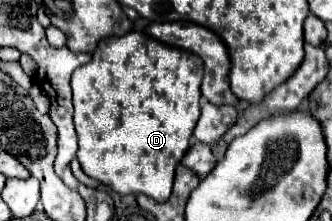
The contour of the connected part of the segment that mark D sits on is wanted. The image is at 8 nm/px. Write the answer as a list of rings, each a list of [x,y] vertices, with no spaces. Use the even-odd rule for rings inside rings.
[[[130,32],[102,40],[92,60],[72,74],[74,126],[78,132],[78,160],[82,170],[116,194],[146,194],[166,202],[172,194],[174,170],[190,148],[194,126],[200,118],[200,84],[204,64],[192,52],[166,46],[148,34]]]

